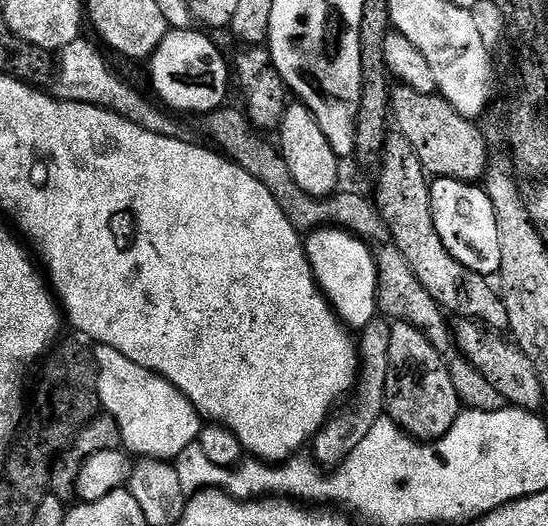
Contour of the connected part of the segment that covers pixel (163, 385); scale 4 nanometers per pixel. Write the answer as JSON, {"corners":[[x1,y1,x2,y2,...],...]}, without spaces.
{"corners":[[96,346,93,358,100,408,111,415,113,421,117,421,123,447,132,456,174,461,180,453,197,442,205,423,185,393,157,373,129,361,125,353,117,353,117,349,112,347]]}

